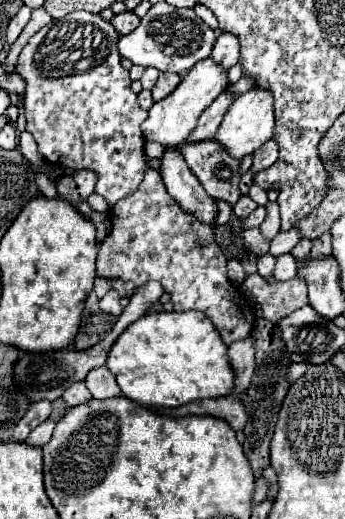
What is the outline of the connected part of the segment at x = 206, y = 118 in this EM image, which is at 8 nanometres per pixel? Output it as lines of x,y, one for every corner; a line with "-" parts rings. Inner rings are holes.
226,92
222,94
210,108
206,108
206,112
202,112
200,120
198,120
198,126
194,128
192,136
188,138
190,142
194,140
208,140
208,138
214,138
222,118
224,118
224,112
230,108
230,104
234,102
234,92

